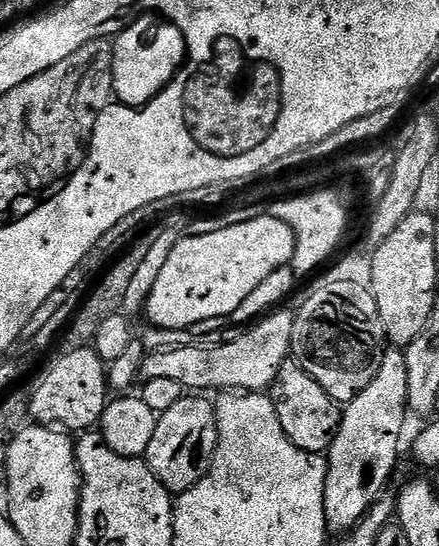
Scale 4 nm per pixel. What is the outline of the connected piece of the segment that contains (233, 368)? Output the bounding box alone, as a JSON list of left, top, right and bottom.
[141,309,295,392]

